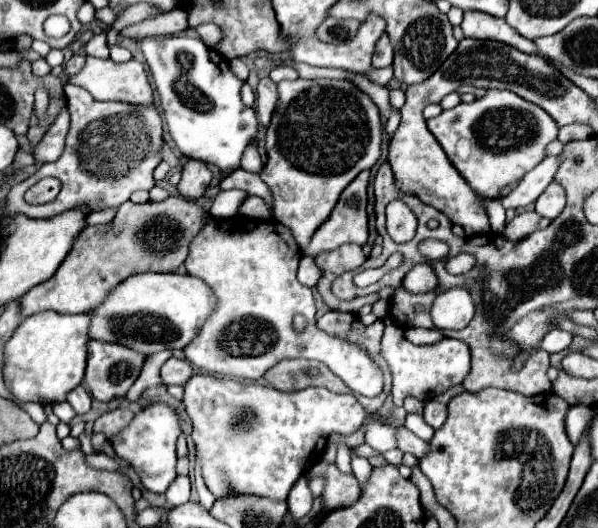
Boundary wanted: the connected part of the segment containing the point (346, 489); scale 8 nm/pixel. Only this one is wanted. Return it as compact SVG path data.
M313 466L307 474L309 478L321 476L325 480L325 488L321 494L323 512L345 508L357 502L359 484L353 474L343 474L337 470L337 466Z

